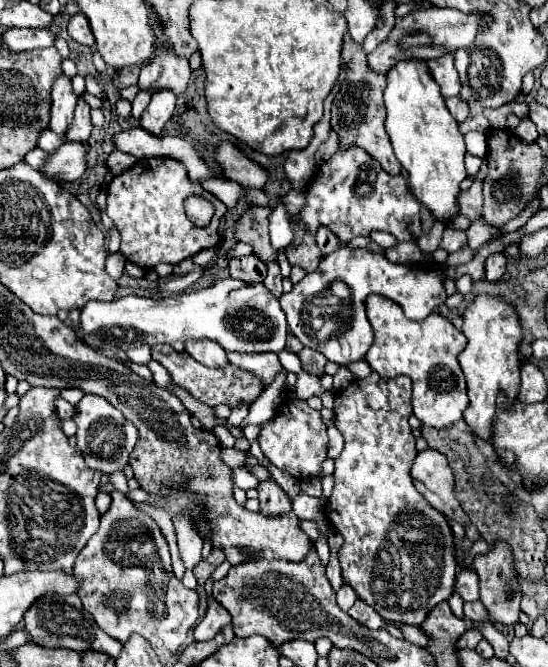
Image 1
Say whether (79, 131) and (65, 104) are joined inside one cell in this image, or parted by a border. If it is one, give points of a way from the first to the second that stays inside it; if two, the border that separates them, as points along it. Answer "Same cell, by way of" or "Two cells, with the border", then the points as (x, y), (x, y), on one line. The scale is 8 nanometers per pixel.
Two cells, with the border (64, 140), (67, 136), (67, 133), (69, 132), (69, 127), (71, 126), (71, 123), (73, 123), (74, 121), (74, 112), (76, 109), (78, 96)

